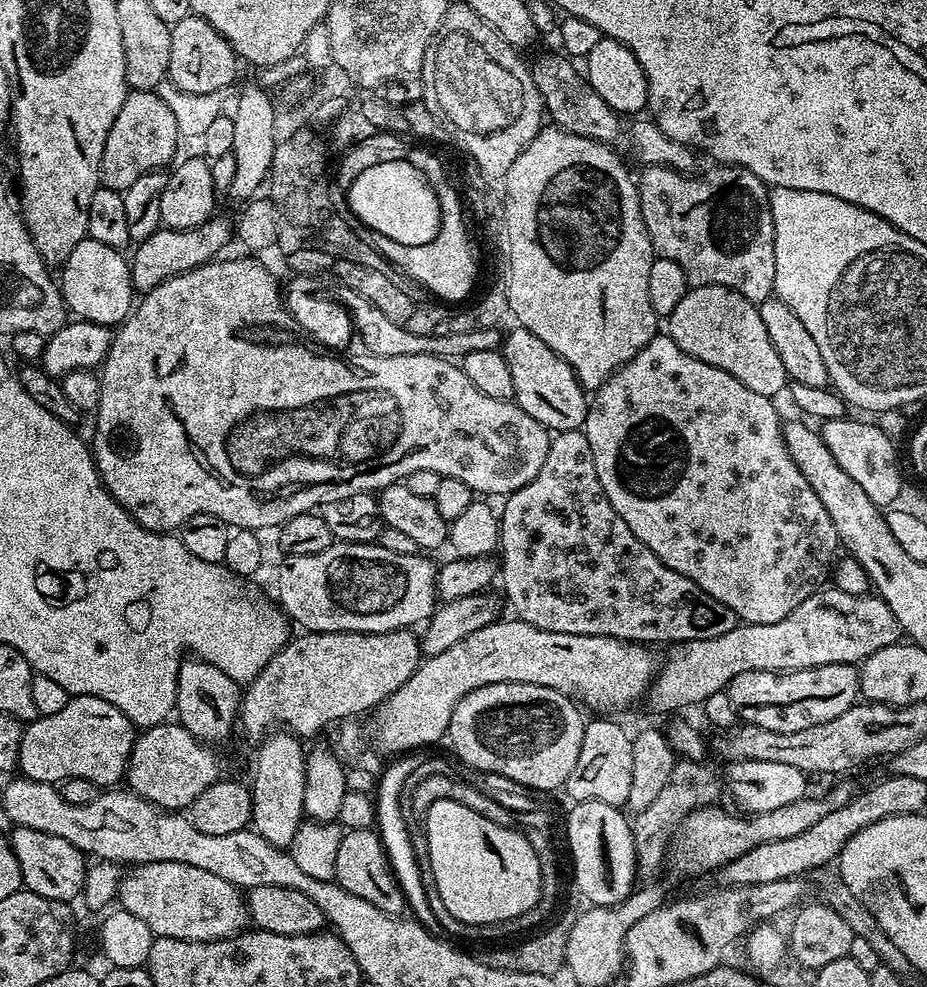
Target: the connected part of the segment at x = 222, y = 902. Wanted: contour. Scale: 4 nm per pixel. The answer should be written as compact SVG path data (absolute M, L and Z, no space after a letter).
M150 862L137 864L123 873L118 889L118 904L123 911L142 918L150 926L153 937L165 936L190 942L227 940L247 929L250 924L248 905L241 889L234 887L226 878L210 874L210 870L198 870L198 866L186 866L182 862Z

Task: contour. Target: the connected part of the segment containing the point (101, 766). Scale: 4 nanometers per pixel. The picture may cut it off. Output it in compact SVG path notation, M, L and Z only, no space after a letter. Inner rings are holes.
M73 696L58 714L40 716L25 727L18 772L25 780L55 785L68 776L90 778L108 790L125 779L137 735L130 718L118 706L93 696Z

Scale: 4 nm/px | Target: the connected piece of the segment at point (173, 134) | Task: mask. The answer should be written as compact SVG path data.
M129 91L122 102L122 110L118 110L118 118L114 118L114 126L110 126L110 134L106 134L106 146L102 150L100 163L101 185L124 193L133 182L142 178L142 174L167 169L177 159L176 147L179 144L182 144L182 137L174 113L158 92Z

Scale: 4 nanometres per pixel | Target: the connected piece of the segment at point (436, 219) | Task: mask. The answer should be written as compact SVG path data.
M407 158L382 161L354 179L346 190L351 215L357 216L363 227L378 230L402 246L422 246L430 242L440 229L440 207L434 190L424 175Z

